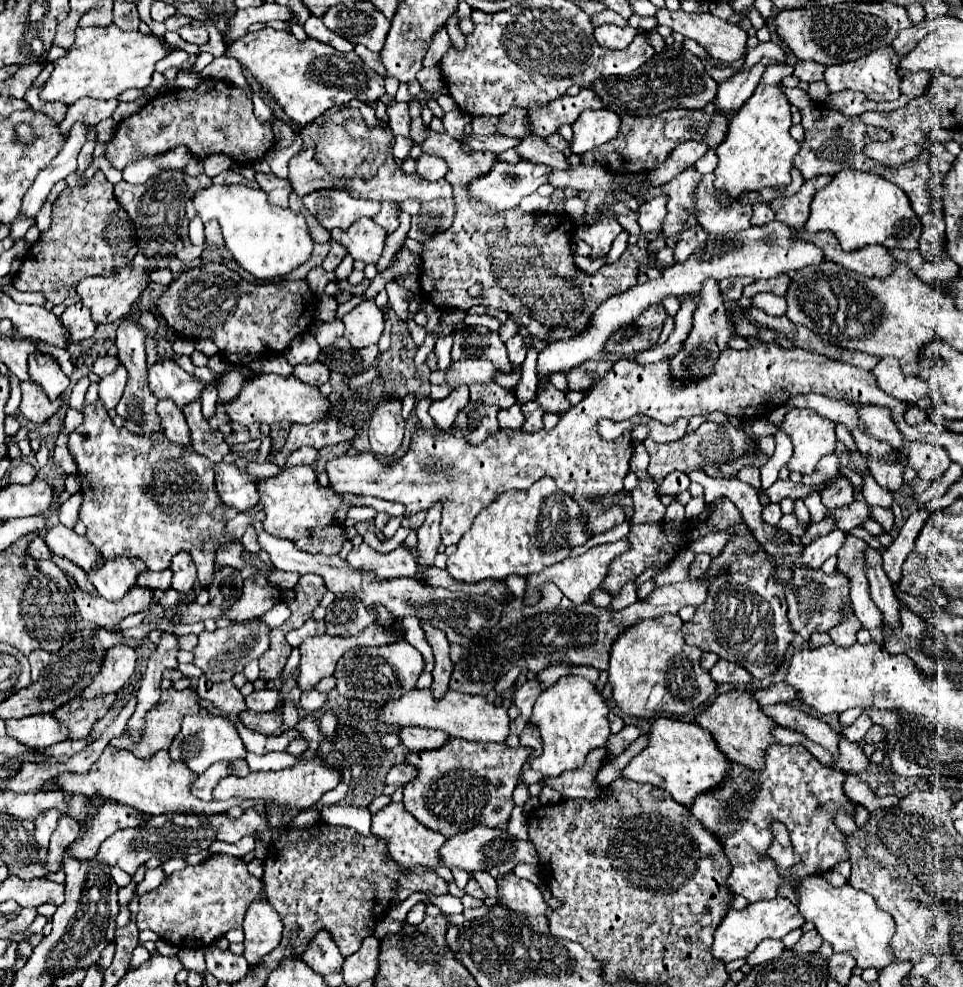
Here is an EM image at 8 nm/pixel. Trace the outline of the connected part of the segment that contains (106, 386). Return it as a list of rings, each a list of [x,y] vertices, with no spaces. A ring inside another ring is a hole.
[[[118,365],[118,369],[108,375],[108,377],[102,377],[100,379],[100,399],[104,401],[104,407],[106,409],[114,409],[124,393],[124,387],[126,387],[126,381],[128,381],[128,373],[126,373],[126,367],[124,365]]]

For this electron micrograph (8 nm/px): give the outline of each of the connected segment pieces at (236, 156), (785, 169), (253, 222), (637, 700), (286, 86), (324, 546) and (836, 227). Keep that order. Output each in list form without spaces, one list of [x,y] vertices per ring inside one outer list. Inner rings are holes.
[[[204,79],[196,85],[196,89],[170,89],[158,95],[154,103],[148,101],[138,113],[120,121],[106,147],[106,159],[122,171],[128,163],[140,157],[184,145],[198,159],[222,153],[232,157],[236,163],[254,163],[274,147],[274,141],[272,123],[262,123],[254,115],[254,105],[242,87],[218,79]]]
[[[770,65],[762,75],[754,95],[746,101],[746,105],[742,105],[736,117],[730,119],[726,141],[716,149],[718,165],[714,169],[714,187],[724,191],[718,195],[720,205],[732,205],[732,201],[738,201],[744,193],[790,183],[792,159],[800,147],[790,135],[790,103],[778,87],[782,77],[790,73],[790,65]]]
[[[210,185],[208,189],[196,193],[194,205],[204,223],[210,219],[220,223],[228,251],[238,265],[256,279],[288,275],[312,255],[314,241],[308,233],[304,217],[290,209],[270,205],[262,189],[250,189],[244,185]]]
[[[664,615],[654,621],[642,621],[630,629],[626,629],[614,643],[610,653],[610,683],[614,687],[612,697],[616,705],[634,717],[640,719],[654,719],[658,715],[672,715],[672,717],[684,717],[696,711],[700,705],[704,705],[710,695],[716,691],[716,681],[710,677],[708,671],[700,667],[702,651],[698,647],[690,647],[684,643],[682,637],[682,621],[678,615]]]
[[[266,27],[262,31],[248,33],[230,45],[226,55],[248,67],[252,77],[300,127],[310,125],[310,121],[322,117],[322,113],[326,113],[330,107],[348,105],[352,99],[372,105],[384,97],[384,79],[370,67],[364,67],[364,61],[356,53],[340,53],[312,37],[298,41],[290,31]]]
[[[310,465],[284,469],[278,477],[258,483],[258,493],[266,513],[264,529],[270,535],[288,539],[296,543],[300,551],[306,551],[306,553],[322,553],[322,555],[340,553],[346,541],[344,521],[352,505],[344,503],[342,497],[334,493],[334,489],[320,487],[316,479],[316,471]]]
[[[842,169],[830,181],[830,185],[814,195],[810,217],[804,229],[808,233],[828,231],[836,235],[846,251],[854,251],[864,245],[884,245],[886,249],[918,249],[918,239],[922,233],[922,225],[910,209],[906,193],[898,185],[880,175],[854,169]]]

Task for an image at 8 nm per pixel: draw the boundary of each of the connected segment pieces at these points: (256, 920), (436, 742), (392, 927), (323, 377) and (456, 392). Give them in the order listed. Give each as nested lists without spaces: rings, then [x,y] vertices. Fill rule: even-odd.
[[[252,901],[244,917],[244,959],[254,965],[268,955],[282,939],[282,921],[266,901]]]
[[[404,727],[398,731],[402,745],[406,745],[412,751],[430,751],[436,747],[442,747],[450,735],[436,731],[436,729],[420,729],[420,727]]]
[[[386,915],[386,917],[382,917],[382,919],[376,923],[374,935],[376,935],[378,939],[384,939],[386,935],[396,935],[396,933],[400,933],[404,925],[406,925],[406,919],[404,919],[404,921],[396,921],[396,919],[392,919],[392,917]]]
[[[310,363],[310,365],[296,365],[294,375],[296,375],[302,383],[308,383],[308,385],[316,385],[316,387],[320,387],[320,385],[328,383],[330,371],[328,371],[322,363]]]
[[[460,385],[458,389],[452,389],[452,393],[448,397],[434,401],[430,407],[430,415],[440,429],[448,429],[454,425],[458,411],[464,409],[466,403],[468,403],[468,387]]]

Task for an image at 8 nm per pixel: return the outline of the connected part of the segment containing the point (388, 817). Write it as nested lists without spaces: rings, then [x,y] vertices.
[[[390,803],[382,807],[378,813],[372,815],[372,833],[378,837],[384,837],[388,841],[390,857],[402,865],[402,867],[414,867],[422,865],[428,869],[442,867],[442,861],[438,861],[438,849],[444,845],[446,837],[442,833],[434,833],[432,829],[426,829],[422,823],[418,823],[410,813],[406,813],[402,803]]]

